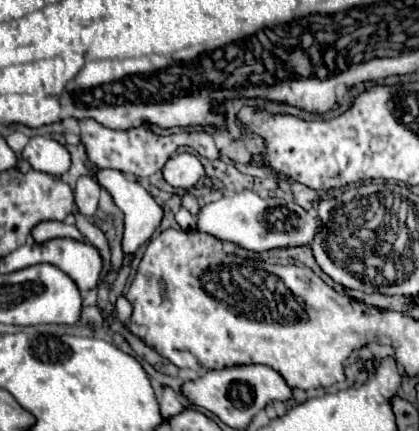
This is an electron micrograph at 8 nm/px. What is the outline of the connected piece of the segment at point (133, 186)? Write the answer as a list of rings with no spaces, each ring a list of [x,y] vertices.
[[[100,170],[100,172],[96,172],[96,178],[100,180],[100,186],[104,190],[108,190],[114,204],[122,210],[122,214],[124,214],[122,250],[124,250],[124,254],[134,254],[144,242],[148,242],[152,238],[152,234],[160,226],[162,208],[154,202],[154,198],[148,194],[148,190],[144,190],[136,180],[128,180],[120,170]]]

